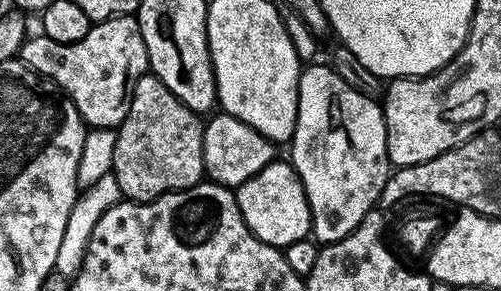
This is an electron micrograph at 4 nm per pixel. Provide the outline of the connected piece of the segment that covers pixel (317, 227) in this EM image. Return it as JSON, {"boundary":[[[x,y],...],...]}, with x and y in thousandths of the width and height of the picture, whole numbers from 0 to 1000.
{"boundary":[[[617,223],[599,261],[599,299],[595,302],[595,412],[591,416],[587,467],[579,491],[579,512],[583,512],[579,567],[591,581],[591,598],[603,619],[603,646],[611,660],[611,687],[619,701],[619,742],[623,746],[621,814],[625,821],[631,814],[639,828],[639,838],[653,838],[689,818],[745,722],[752,698],[756,698],[758,663],[762,663],[766,639],[774,625],[778,560],[774,526],[770,522],[770,426],[766,423],[766,381],[760,354],[749,337],[735,337],[723,316],[699,302],[699,289],[691,289],[691,275],[683,275],[683,261],[675,261],[661,223],[631,223]]]}

